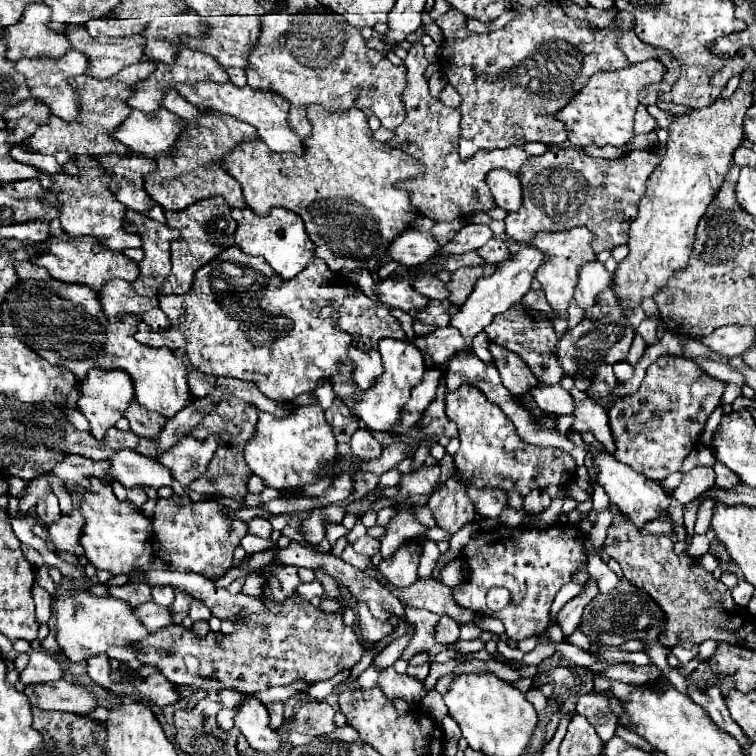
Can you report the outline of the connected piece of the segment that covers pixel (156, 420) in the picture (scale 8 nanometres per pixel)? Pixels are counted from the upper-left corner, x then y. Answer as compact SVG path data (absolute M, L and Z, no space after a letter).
M138 402L130 404L130 410L126 410L124 418L130 422L130 430L134 434L146 436L146 438L156 438L156 434L162 430L162 426L166 422L160 414L154 414L150 410L146 410Z

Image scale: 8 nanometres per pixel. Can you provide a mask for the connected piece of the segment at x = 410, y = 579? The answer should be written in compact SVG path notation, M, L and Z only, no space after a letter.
M410 540L402 544L396 554L378 564L378 570L393 585L408 587L418 580L418 566L422 544L418 540Z

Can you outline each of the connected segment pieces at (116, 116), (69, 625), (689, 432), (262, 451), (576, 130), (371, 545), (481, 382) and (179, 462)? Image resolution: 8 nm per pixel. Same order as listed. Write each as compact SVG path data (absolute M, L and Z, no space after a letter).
M142 60L140 64L134 64L134 66L128 66L126 70L120 70L118 74L114 74L108 80L100 80L100 78L92 78L92 76L74 78L72 86L74 86L74 90L78 90L80 102L82 102L80 118L76 122L66 122L58 116L52 116L48 124L38 126L38 130L30 136L28 150L40 152L40 154L52 154L62 164L74 164L78 160L78 156L82 156L82 154L90 154L90 156L100 156L100 154L128 156L130 148L124 146L122 142L118 142L116 138L112 138L110 134L114 134L114 130L132 112L132 108L128 106L128 98L132 96L134 86L138 82L148 80L154 74L154 70L156 70L154 60Z
M88 592L56 594L56 602L52 602L52 610L58 612L58 622L56 622L58 644L66 652L66 656L74 662L104 654L110 646L136 644L144 640L146 634L150 634L146 626L140 622L138 614L134 612L134 606L114 596L98 598L98 596L90 596Z
M660 356L648 368L640 390L630 398L618 400L608 412L610 426L614 426L614 440L618 442L618 452L616 452L618 458L622 462L626 462L628 466L632 466L636 472L658 482L658 486L660 486L660 482L668 474L678 472L682 468L682 462L688 456L688 452L694 448L694 444L698 442L698 438L700 438L698 434L702 432L708 416L720 404L720 396L724 394L724 390L726 390L724 382L702 372L696 362L682 358L682 356Z
M320 404L300 406L290 418L272 418L270 414L258 416L256 436L246 444L244 458L256 476L260 476L266 486L272 488L296 488L306 484L316 484L320 472L338 456L338 444L334 440L332 428L324 418Z
M646 60L640 64L632 64L624 70L616 72L600 72L590 78L588 86L584 86L574 100L558 112L558 120L566 124L568 140L578 146L624 146L634 138L634 114L638 108L638 94L644 86L662 82L666 74L666 66L660 60Z
M366 534L354 542L354 550L360 554L366 554L366 556L374 556L380 550L380 540Z
M472 351L458 352L450 360L450 370L446 376L448 390L458 390L462 384L474 384L480 390L484 390L484 388L490 390L494 386L502 388L498 368L494 364L483 362L472 355Z
M212 434L204 440L184 436L166 454L160 454L158 462L164 464L166 468L170 468L172 476L182 486L188 486L190 482L194 482L196 478L200 478L206 472L218 444L220 444L218 434Z

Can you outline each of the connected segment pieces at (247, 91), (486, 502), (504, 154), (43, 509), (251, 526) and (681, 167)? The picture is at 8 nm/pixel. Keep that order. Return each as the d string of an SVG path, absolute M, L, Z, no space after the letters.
M198 82L198 86L178 86L180 94L194 106L198 106L200 110L212 110L212 112L220 112L220 114L230 114L242 122L248 122L252 126L258 128L260 138L266 142L266 146L272 152L290 152L290 154L304 154L304 146L302 140L290 130L288 124L288 110L290 104L274 94L274 92L262 92L262 90L254 90L250 86L238 88L232 82L224 82L224 84L212 84L212 82Z
M466 484L466 488L478 506L478 514L484 518L498 520L504 508L508 508L508 498L504 490L478 490L476 486L470 484Z
M420 26L416 32L416 42L408 50L408 56L404 64L408 66L408 88L404 94L406 102L406 118L404 122L394 130L394 140L390 140L390 146L398 146L406 150L410 156L426 164L426 174L422 180L410 180L402 182L406 190L412 192L412 202L416 210L436 222L442 220L456 220L462 216L470 216L474 212L488 212L496 208L494 198L486 192L486 174L494 168L506 168L512 174L520 174L522 166L528 162L530 154L522 146L508 146L508 148L496 148L496 150L480 150L472 158L462 160L458 154L458 137L460 132L461 112L459 108L448 108L440 100L432 98L428 92L428 80L424 78L424 72L428 68L428 60L424 58L424 44L422 36L426 34L424 26Z
M54 494L42 498L42 502L38 502L38 518L44 524L54 524L60 518L60 508L58 508L58 498Z
M254 518L248 522L248 532L260 538L270 538L272 534L272 524L266 518Z
M740 84L738 90L728 100L718 98L714 104L694 110L690 116L676 116L676 120L670 124L668 152L662 158L660 166L650 176L650 182L646 184L646 198L642 198L642 206L638 208L638 218L630 226L630 240L628 240L630 254L618 264L614 272L612 290L616 292L618 306L622 308L622 312L638 308L644 298L652 298L654 294L658 294L662 288L668 286L668 280L674 278L676 272L686 268L696 240L696 226L702 214L706 212L706 206L710 206L718 188L722 186L726 170L732 166L734 150L744 140L742 118L750 106L752 106L752 84Z

